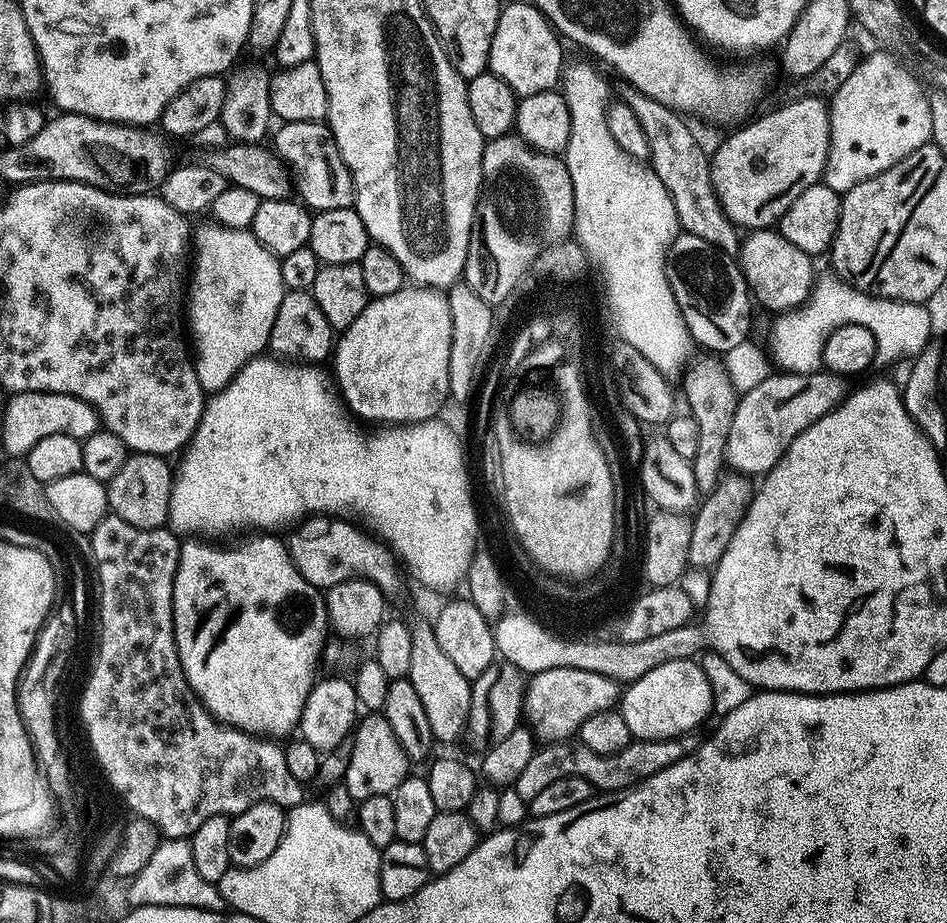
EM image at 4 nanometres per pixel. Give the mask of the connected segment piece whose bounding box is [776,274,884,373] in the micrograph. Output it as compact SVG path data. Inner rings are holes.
M829 274L821 284L819 281L815 285L806 306L789 310L776 318L776 344L780 347L780 364L782 366L780 368L785 373L812 373L817 371L824 359L826 338L830 338L830 334L834 330L838 330L847 324L857 324L859 320L872 320L872 324L876 324L876 320L880 320L880 312L884 312L884 308L880 308L880 304L876 304L876 296L858 290L854 285L847 284L845 280Z

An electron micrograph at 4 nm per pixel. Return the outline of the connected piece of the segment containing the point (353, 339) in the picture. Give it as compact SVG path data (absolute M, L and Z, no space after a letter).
M405 286L399 288L394 294L389 296L378 296L369 299L368 305L350 322L348 328L339 333L334 344L334 361L336 360L336 384L340 387L339 395L346 405L347 411L353 417L361 416L364 420L381 420L384 426L405 426L409 424L420 424L423 420L431 420L441 415L442 409L449 403L450 393L448 391L448 367L450 366L450 338L452 337L452 327L450 326L450 310L448 309L447 295L433 290L427 286Z

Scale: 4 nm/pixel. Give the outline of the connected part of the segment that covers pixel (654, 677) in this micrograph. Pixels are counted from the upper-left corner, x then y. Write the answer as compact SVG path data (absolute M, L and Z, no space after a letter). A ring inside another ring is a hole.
M695 659L668 661L665 664L659 665L650 670L644 677L629 683L623 689L622 699L619 701L618 710L622 714L622 718L626 722L626 726L630 726L633 737L638 740L674 740L681 736L686 736L695 733L696 727L707 718L708 715L713 715L714 709L712 707L712 695L710 694L710 682L706 682L706 674L700 668L699 663Z

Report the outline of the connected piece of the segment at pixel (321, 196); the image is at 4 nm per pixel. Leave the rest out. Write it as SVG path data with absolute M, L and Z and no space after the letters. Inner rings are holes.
M284 122L279 127L280 129L276 132L274 152L283 161L287 171L290 173L294 192L295 190L297 192L295 195L313 213L353 207L352 175L348 173L346 162L338 150L336 139L332 136L327 123L294 122L289 124ZM294 183L296 183L296 188Z

